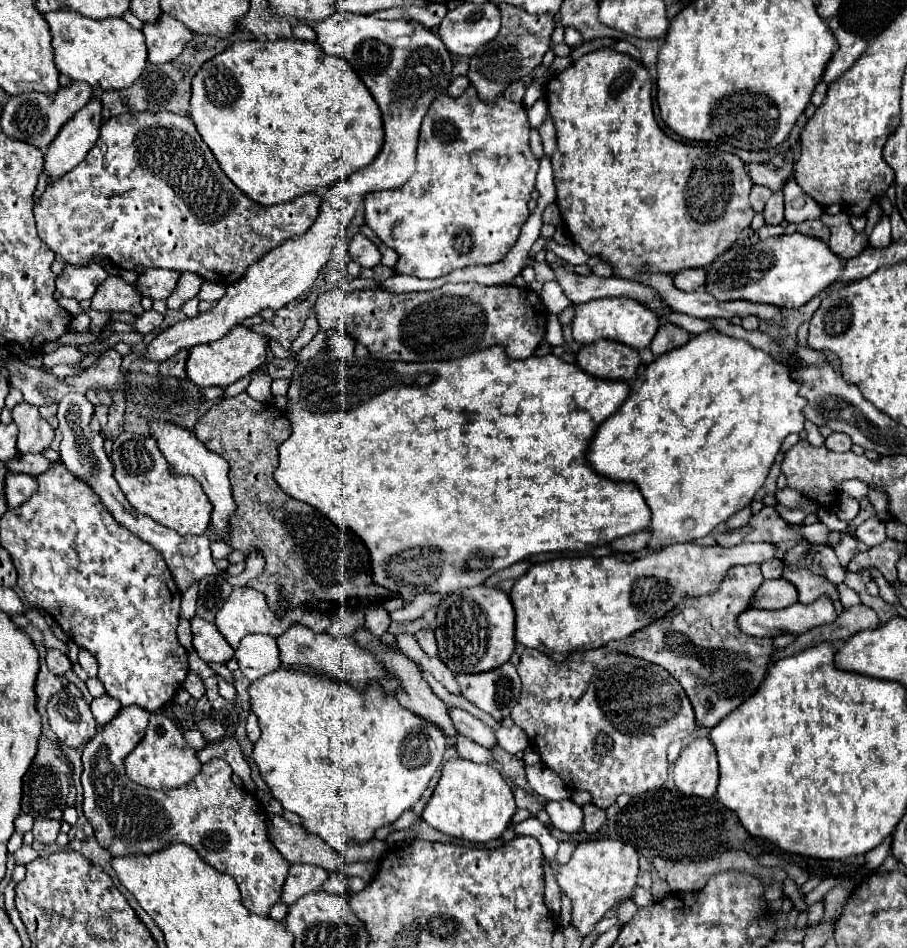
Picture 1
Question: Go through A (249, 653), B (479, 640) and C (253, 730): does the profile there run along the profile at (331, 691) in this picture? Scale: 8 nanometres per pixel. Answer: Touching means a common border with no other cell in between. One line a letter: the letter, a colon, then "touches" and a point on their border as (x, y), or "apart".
A: touches (266, 674)
B: apart
C: touches (258, 724)

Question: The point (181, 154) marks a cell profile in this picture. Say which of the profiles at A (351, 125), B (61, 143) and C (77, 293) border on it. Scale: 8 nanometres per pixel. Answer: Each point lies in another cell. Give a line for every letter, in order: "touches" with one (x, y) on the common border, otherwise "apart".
A: touches (231, 180)
B: touches (83, 159)
C: touches (79, 265)

